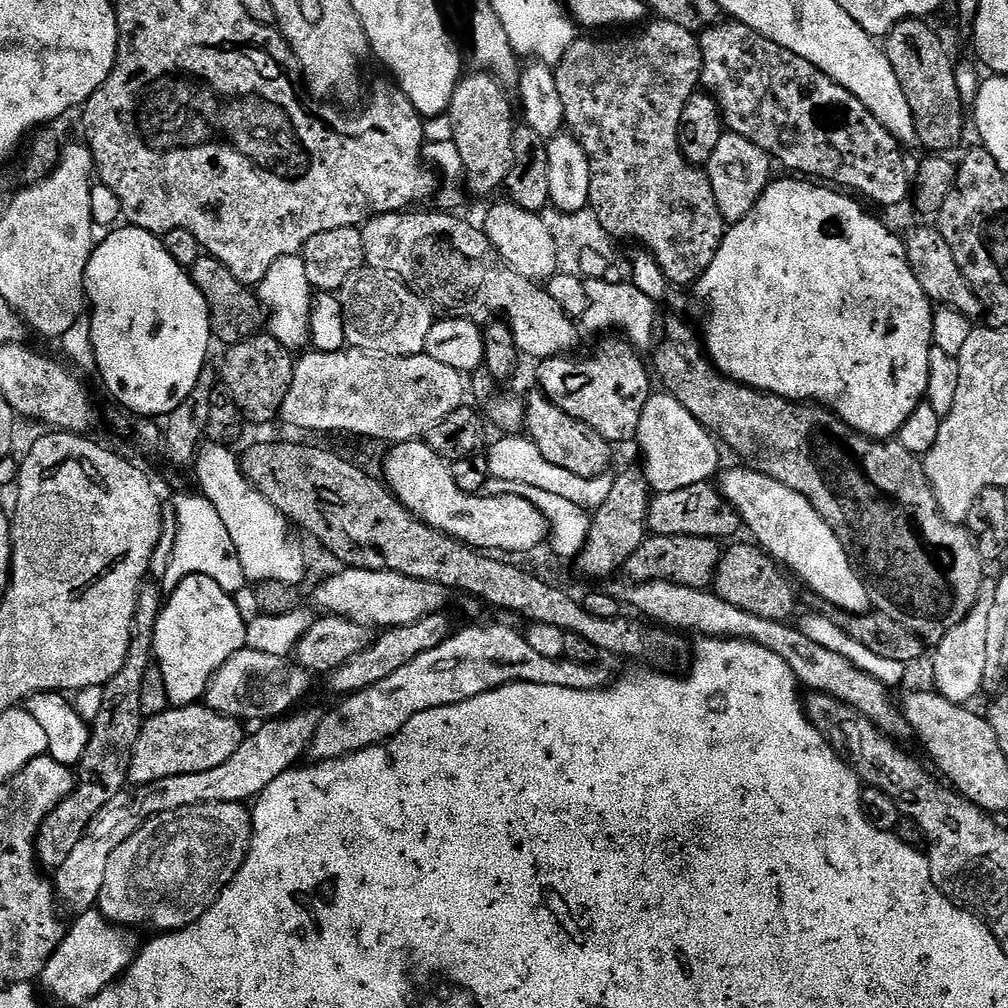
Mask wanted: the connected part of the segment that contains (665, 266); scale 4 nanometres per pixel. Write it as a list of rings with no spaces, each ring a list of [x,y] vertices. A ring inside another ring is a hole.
[[[659,18],[651,21],[653,24],[643,25],[644,33],[636,32],[633,36],[620,36],[617,40],[584,40],[578,38],[566,50],[566,54],[555,65],[554,71],[558,82],[558,95],[562,98],[562,110],[564,111],[564,123],[570,129],[571,135],[580,141],[586,150],[586,158],[590,162],[590,198],[588,203],[598,220],[602,224],[612,240],[637,240],[637,245],[643,246],[652,253],[652,257],[658,262],[658,266],[664,272],[669,285],[676,284],[695,285],[702,273],[708,269],[710,262],[714,262],[714,254],[724,241],[726,222],[718,210],[718,202],[714,199],[714,186],[710,186],[710,178],[703,167],[686,162],[682,150],[678,146],[678,122],[682,118],[682,110],[686,110],[686,102],[701,87],[700,71],[702,66],[702,50],[700,49],[700,37],[695,32],[686,30],[686,26],[677,26],[676,23]]]

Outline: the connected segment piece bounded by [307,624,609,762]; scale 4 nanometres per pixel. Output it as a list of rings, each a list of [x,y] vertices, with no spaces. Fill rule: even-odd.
[[[472,624],[469,628],[453,631],[451,636],[442,642],[442,646],[434,646],[434,650],[426,650],[426,654],[418,654],[414,662],[406,662],[399,670],[394,670],[390,678],[382,678],[382,682],[374,682],[374,686],[353,692],[341,699],[327,713],[321,715],[318,730],[314,730],[312,745],[307,755],[313,761],[340,760],[351,752],[361,752],[364,748],[372,748],[375,744],[383,744],[397,736],[406,726],[406,722],[414,714],[425,712],[431,708],[445,708],[458,702],[466,702],[470,698],[478,698],[482,694],[501,688],[504,684],[537,684],[538,686],[566,686],[566,690],[582,690],[583,692],[601,691],[609,683],[608,672],[603,663],[583,664],[567,658],[555,660],[538,654],[534,646],[530,646],[527,635],[523,631],[515,632],[508,624]]]

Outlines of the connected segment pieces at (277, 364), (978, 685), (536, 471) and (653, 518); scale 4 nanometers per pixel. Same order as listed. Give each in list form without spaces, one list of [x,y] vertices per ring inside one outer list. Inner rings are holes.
[[[257,334],[246,338],[242,342],[231,345],[224,356],[224,365],[219,365],[218,372],[222,377],[222,383],[228,387],[230,394],[234,394],[234,402],[242,410],[245,421],[256,424],[264,424],[267,420],[276,420],[279,417],[282,406],[286,402],[286,394],[290,394],[290,382],[294,378],[296,360],[293,353],[282,346],[271,334]]]
[[[994,587],[981,588],[970,614],[954,626],[940,640],[935,641],[936,653],[932,656],[932,680],[935,691],[950,702],[971,705],[972,699],[982,692],[982,673],[986,667],[986,633],[988,616],[994,603]]]
[[[504,434],[487,445],[486,455],[490,466],[490,477],[502,482],[518,482],[526,486],[538,486],[538,490],[546,490],[550,494],[558,494],[572,503],[572,508],[588,508],[595,510],[606,502],[612,489],[613,473],[607,471],[594,478],[582,478],[582,474],[570,474],[570,470],[562,470],[562,466],[554,466],[554,462],[546,462],[542,458],[542,450],[524,434]]]
[[[712,482],[685,486],[683,490],[657,492],[648,501],[648,531],[654,536],[697,536],[698,538],[710,538],[719,541],[720,536],[732,536],[736,531],[741,531],[741,528],[742,521],[736,512],[736,507],[725,498],[724,493]]]

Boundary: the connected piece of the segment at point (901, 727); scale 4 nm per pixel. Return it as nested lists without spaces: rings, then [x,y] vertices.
[[[670,582],[632,584],[629,589],[628,604],[632,608],[637,608],[641,612],[637,612],[641,617],[653,616],[656,619],[653,621],[657,625],[669,630],[679,630],[684,634],[700,632],[696,634],[711,634],[716,638],[751,638],[765,644],[767,648],[775,650],[788,663],[790,670],[794,670],[797,681],[805,689],[812,692],[824,692],[827,696],[833,696],[842,702],[846,702],[846,706],[858,710],[858,714],[862,714],[867,720],[874,722],[874,726],[878,726],[880,731],[887,732],[893,738],[900,738],[900,735],[906,732],[903,711],[898,707],[897,701],[896,704],[892,701],[891,694],[893,693],[887,685],[868,674],[866,670],[860,670],[858,666],[854,666],[854,662],[850,662],[850,658],[842,658],[842,654],[834,654],[834,650],[826,650],[826,646],[818,646],[818,642],[806,638],[806,634],[802,634],[802,630],[798,626],[793,626],[783,620],[758,618],[754,614],[746,614],[746,610],[738,610],[738,606],[730,606],[730,602],[722,602],[722,598],[718,598],[715,591],[712,590],[687,588]]]

